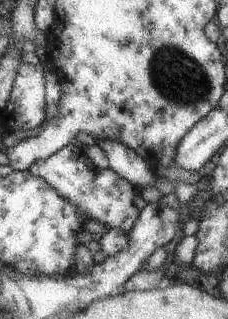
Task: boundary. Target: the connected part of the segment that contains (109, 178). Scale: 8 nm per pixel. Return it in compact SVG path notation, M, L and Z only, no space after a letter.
M79 143L68 144L49 158L38 160L29 170L56 188L64 200L70 200L74 206L78 206L87 219L122 232L132 231L137 224L141 211L136 208L134 198L139 192L138 188L120 177L111 167L98 169Z

